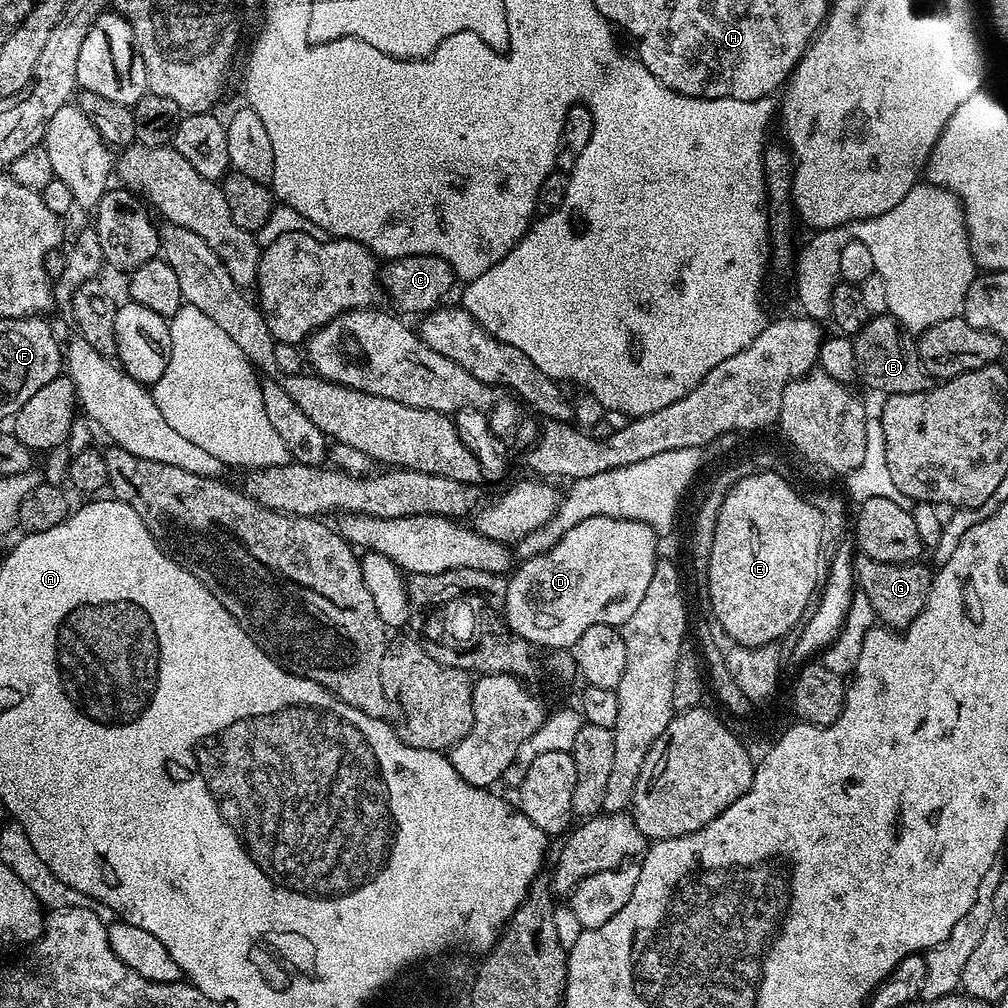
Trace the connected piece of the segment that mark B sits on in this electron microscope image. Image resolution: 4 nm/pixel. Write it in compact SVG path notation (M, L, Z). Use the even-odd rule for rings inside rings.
M891 315L872 316L862 331L855 333L852 340L859 383L864 383L876 392L884 392L885 397L923 392L929 387L930 377L920 367L917 345L913 341L911 344L907 338L909 339L905 329Z

